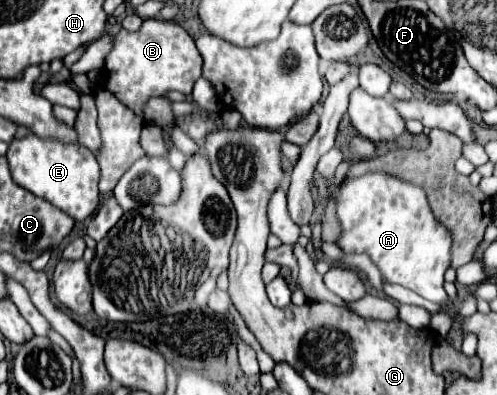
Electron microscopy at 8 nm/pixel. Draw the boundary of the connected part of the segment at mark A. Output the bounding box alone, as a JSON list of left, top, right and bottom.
[335,172,451,304]

